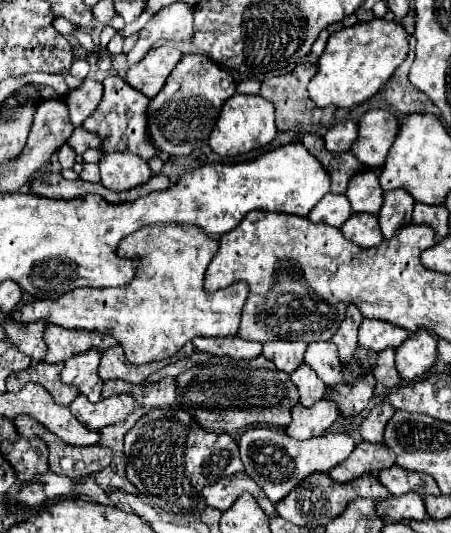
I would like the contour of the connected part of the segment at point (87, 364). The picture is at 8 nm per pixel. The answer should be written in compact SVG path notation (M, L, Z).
M87 351L85 355L73 355L73 359L65 361L65 367L61 371L61 381L69 385L77 385L83 395L91 403L97 403L101 399L101 377L97 375L101 351Z

